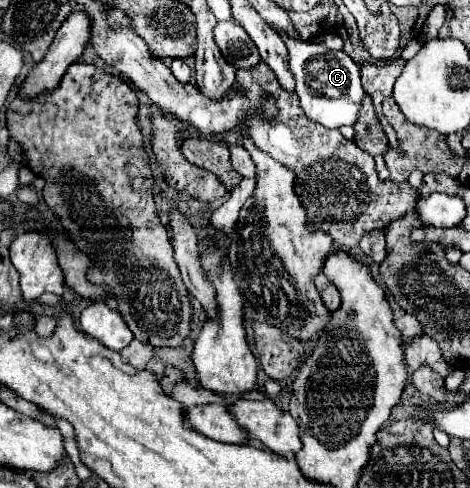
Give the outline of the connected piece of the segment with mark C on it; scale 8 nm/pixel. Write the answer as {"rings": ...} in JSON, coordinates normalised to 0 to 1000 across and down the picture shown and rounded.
{"rings":[[[598,64],[594,72],[615,100],[615,145],[628,162],[628,191],[636,199],[636,219],[645,223],[649,240],[666,244],[691,264],[751,256],[772,203],[772,174],[760,129],[734,105],[704,105],[679,84],[615,76],[606,72],[606,64]]]}

